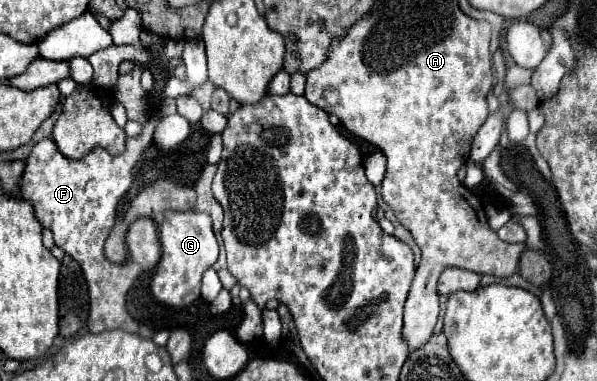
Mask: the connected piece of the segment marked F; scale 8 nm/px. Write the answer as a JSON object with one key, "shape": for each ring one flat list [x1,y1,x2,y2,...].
{"shape":[[165,98,160,105,160,114,152,117,144,124,144,131,138,137,130,137,126,141,126,151,118,157,106,153,104,149,92,149,84,159,74,161,64,157,54,141,42,139,34,145,24,175,20,179,20,195,24,201,32,203,34,215,42,227,54,233,54,241,60,249,64,249,72,259,76,259,86,275,86,283,90,289,90,317,88,329,90,333,102,333,112,329,124,329,128,333,138,333,138,323,126,311,126,293,144,269,152,269,160,251,156,247,144,249,144,257,136,259,136,265,126,263,110,263,104,257,104,241,110,235,116,223,116,209,122,195,132,185,132,169,136,161,142,157,144,149,153,141,154,129,164,115,177,113,176,100]]}

